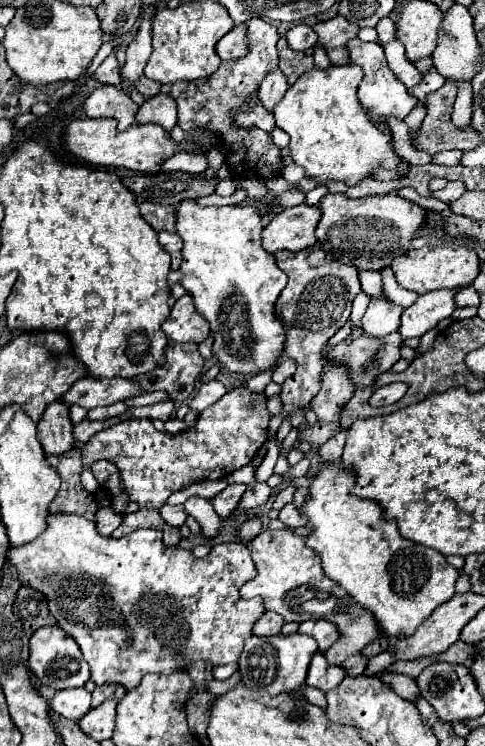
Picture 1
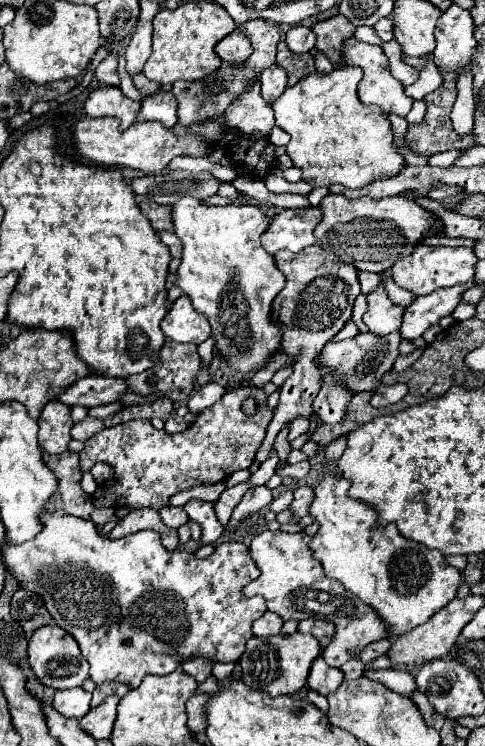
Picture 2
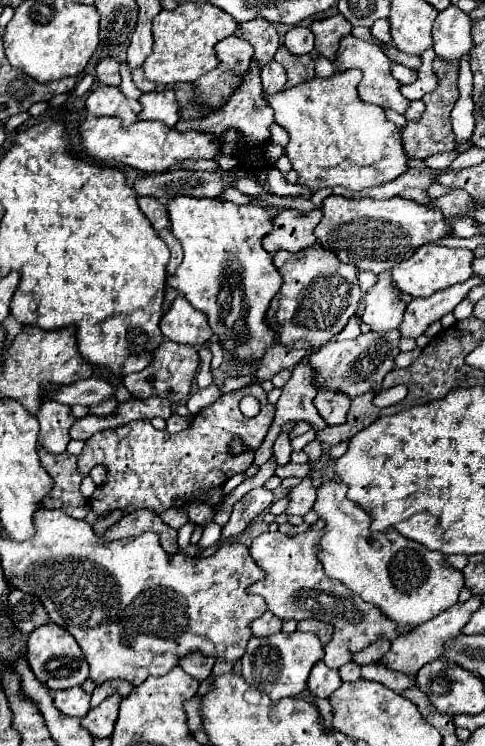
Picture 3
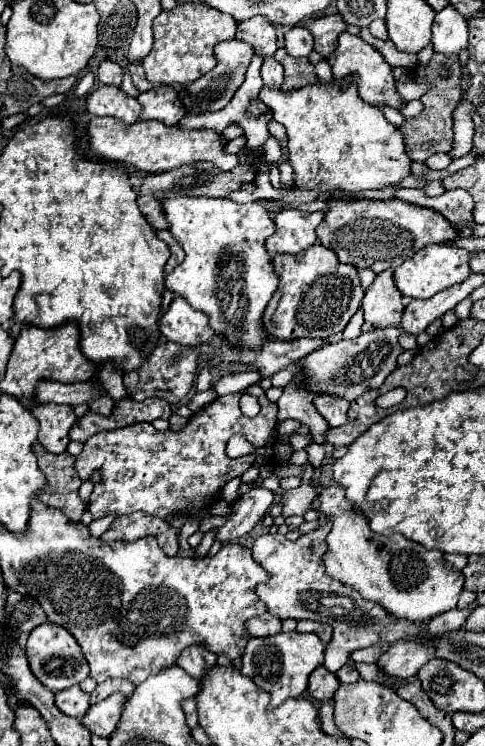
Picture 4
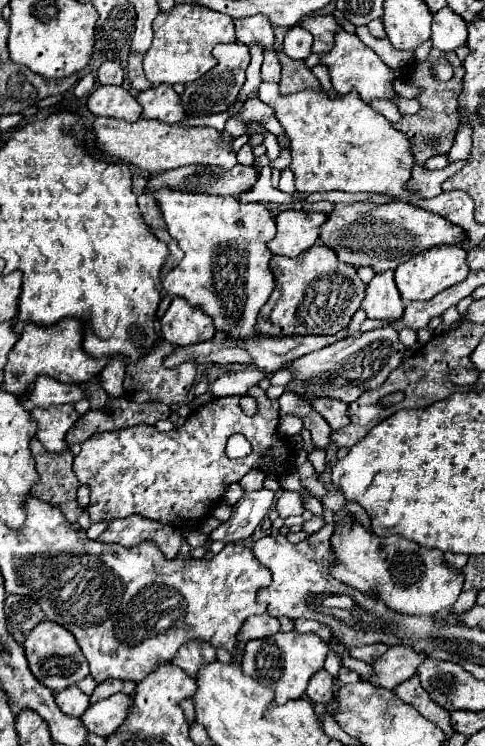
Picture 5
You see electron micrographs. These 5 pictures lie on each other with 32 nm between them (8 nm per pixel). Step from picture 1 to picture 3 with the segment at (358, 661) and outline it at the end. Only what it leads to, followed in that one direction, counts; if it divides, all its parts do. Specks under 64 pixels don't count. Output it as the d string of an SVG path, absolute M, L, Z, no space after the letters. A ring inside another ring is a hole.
M348 662L344 668L338 670L342 676L342 682L354 682L360 678L360 666L356 662Z

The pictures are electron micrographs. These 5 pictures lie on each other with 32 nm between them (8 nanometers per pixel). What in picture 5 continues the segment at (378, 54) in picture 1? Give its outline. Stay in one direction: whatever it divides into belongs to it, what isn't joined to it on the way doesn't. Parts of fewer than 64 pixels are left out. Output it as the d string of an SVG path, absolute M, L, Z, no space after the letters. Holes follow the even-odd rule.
M338 30L334 48L320 56L320 64L324 64L328 68L330 78L332 78L332 86L338 94L346 94L346 86L350 86L350 90L356 90L364 102L370 102L374 98L392 100L394 72L380 60L380 56L376 56L366 44L362 44L356 34L348 34L346 30Z

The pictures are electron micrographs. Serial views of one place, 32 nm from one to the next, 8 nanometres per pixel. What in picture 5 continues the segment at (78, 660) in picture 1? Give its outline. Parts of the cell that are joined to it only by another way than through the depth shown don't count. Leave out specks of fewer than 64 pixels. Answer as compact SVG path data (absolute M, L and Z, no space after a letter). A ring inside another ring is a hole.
M50 620L40 622L24 640L24 652L32 674L52 692L60 692L68 686L74 686L76 682L88 676L88 662L84 660L84 654L80 652L76 638L56 622L50 622Z

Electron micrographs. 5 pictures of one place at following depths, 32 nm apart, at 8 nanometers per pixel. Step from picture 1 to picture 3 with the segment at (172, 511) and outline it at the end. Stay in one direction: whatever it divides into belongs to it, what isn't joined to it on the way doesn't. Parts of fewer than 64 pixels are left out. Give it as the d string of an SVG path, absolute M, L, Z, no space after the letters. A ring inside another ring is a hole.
M174 507L166 510L166 512L161 514L161 518L168 526L177 530L187 523L189 519L182 507Z

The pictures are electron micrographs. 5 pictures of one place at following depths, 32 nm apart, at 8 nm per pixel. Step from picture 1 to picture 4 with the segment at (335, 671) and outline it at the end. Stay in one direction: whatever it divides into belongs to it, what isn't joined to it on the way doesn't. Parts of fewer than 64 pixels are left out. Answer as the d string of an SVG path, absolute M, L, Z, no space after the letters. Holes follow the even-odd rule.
M324 666L316 668L316 672L310 676L310 684L308 684L308 694L318 700L318 702L330 702L332 694L336 692L336 688L340 686L336 674L328 674L328 670Z

